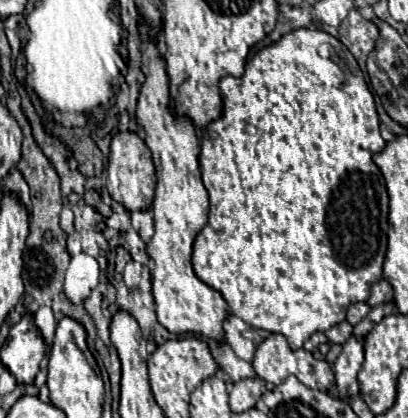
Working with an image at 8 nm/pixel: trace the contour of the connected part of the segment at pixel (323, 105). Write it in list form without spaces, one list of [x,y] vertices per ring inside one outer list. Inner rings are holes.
[[[297,28],[281,36],[277,42],[261,48],[247,64],[241,78],[221,80],[223,112],[217,120],[209,122],[203,130],[203,144],[199,154],[203,184],[209,192],[209,220],[193,242],[193,270],[211,288],[215,288],[227,302],[229,312],[245,320],[253,328],[267,332],[279,332],[287,338],[293,350],[301,348],[313,332],[325,332],[331,326],[345,320],[345,312],[353,302],[365,302],[371,286],[383,276],[383,258],[387,250],[387,214],[389,198],[385,180],[373,162],[373,154],[381,152],[385,140],[379,132],[379,116],[375,110],[373,94],[357,66],[357,60],[343,42],[323,30]]]

